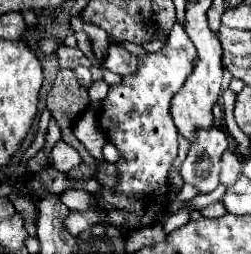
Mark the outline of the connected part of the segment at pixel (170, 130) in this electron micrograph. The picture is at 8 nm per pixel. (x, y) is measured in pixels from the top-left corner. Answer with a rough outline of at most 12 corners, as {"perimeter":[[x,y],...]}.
{"perimeter":[[180,24],[96,116],[120,152],[116,186],[70,210],[126,236],[168,214],[178,154],[170,102],[196,48]]}

